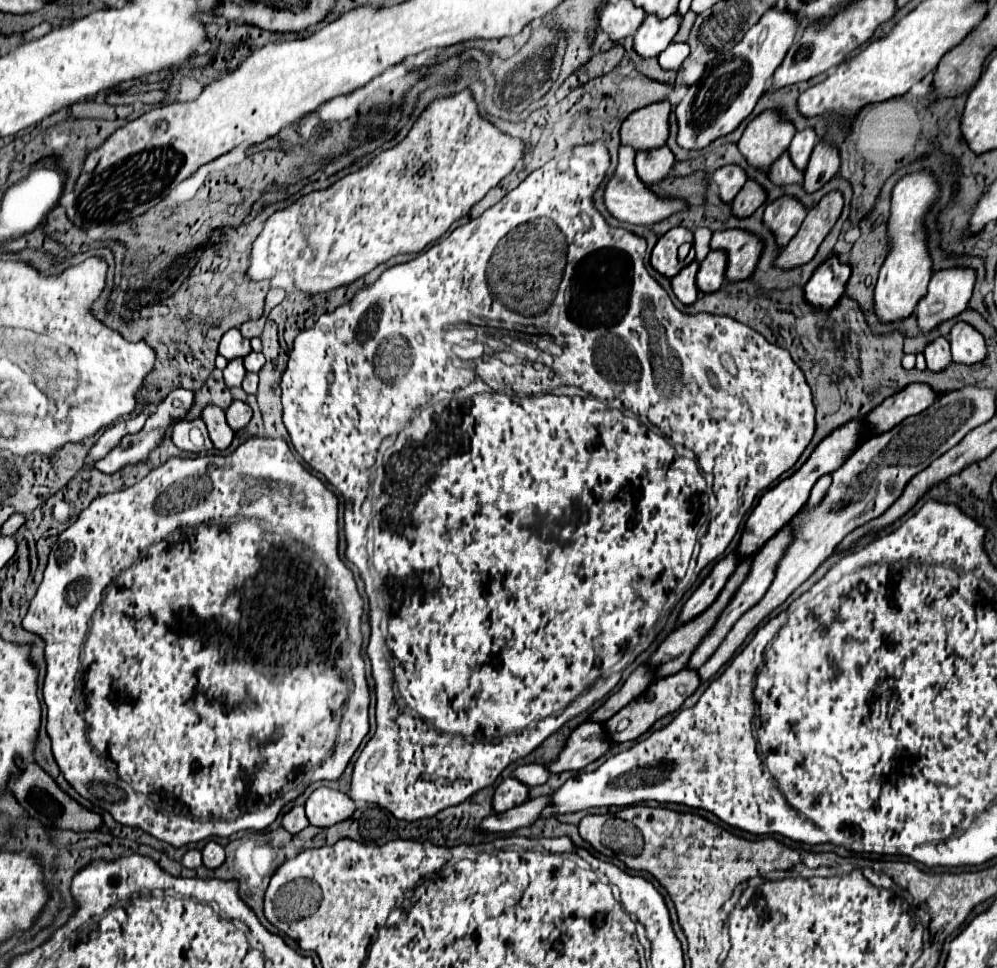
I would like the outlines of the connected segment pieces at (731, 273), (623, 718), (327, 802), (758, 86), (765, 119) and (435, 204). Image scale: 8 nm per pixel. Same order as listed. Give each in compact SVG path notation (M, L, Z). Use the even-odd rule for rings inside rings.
M739 229L717 231L711 237L711 249L727 253L727 269L725 279L729 283L737 283L747 279L761 255L761 239Z
M683 669L679 671L679 675L669 675L669 679L661 679L655 681L653 685L647 687L647 691L643 691L637 699L633 699L633 703L629 703L629 707L623 707L617 715L613 715L613 719L609 719L605 723L605 735L607 739L611 739L613 743L623 743L623 741L631 741L641 737L657 719L661 719L667 713L677 711L683 701L693 695L693 691L699 687L699 675L695 671Z
M319 787L307 799L305 811L307 811L307 819L313 827L331 827L335 823L349 819L355 811L355 803L351 797L347 797L335 789Z
M773 7L729 53L719 53L717 59L707 65L701 79L689 87L687 95L675 109L679 125L677 145L689 151L699 151L715 139L733 133L741 121L751 115L755 103L767 91L769 79L781 65L797 31L797 17L791 17L779 7Z
M765 111L747 125L737 147L751 167L769 173L771 165L787 151L793 135L795 127L789 121L777 111Z
M467 91L451 99L436 99L421 113L400 143L381 151L379 157L338 180L333 187L313 191L285 211L275 213L253 243L249 277L261 281L275 277L277 271L287 271L293 275L297 289L323 293L353 283L389 257L421 253L429 243L445 235L453 221L465 217L491 187L513 171L515 163L521 161L523 151L525 143L505 137L487 119L479 117Z

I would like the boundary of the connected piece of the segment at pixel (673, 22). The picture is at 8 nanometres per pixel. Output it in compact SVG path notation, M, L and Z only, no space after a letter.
M679 13L663 21L659 21L655 15L647 15L643 25L639 27L639 31L633 37L633 49L643 59L657 57L673 41L675 33L679 31L679 23L681 23Z

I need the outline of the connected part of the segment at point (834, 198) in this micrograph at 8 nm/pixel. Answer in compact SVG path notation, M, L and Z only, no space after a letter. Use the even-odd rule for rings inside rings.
M833 191L827 197L823 197L821 203L807 213L799 233L793 237L793 241L789 241L785 251L779 253L773 267L791 271L795 267L809 263L815 257L815 253L817 253L819 245L823 243L823 239L827 237L827 233L833 229L835 221L839 219L841 209L843 209L841 193Z

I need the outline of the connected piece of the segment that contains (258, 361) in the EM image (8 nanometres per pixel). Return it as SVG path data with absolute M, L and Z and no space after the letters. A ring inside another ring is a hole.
M249 353L243 361L245 361L245 369L251 373L259 373L259 369L265 365L263 353Z

